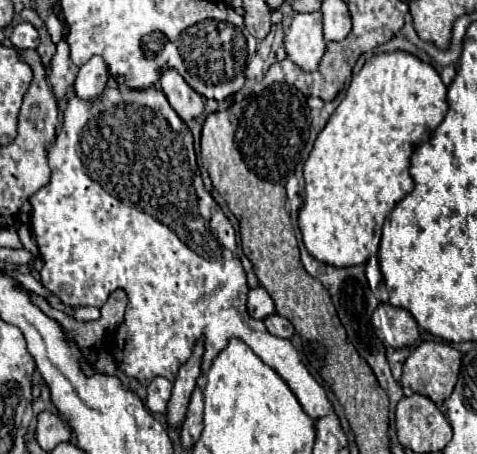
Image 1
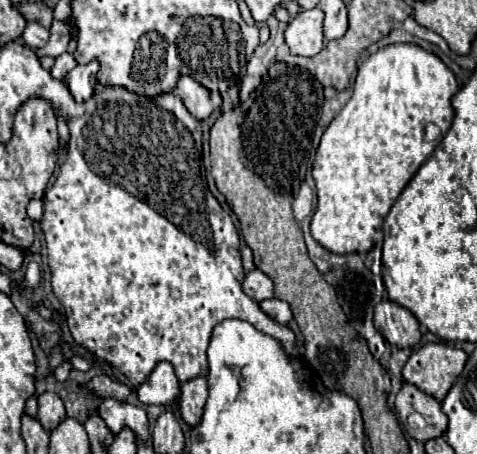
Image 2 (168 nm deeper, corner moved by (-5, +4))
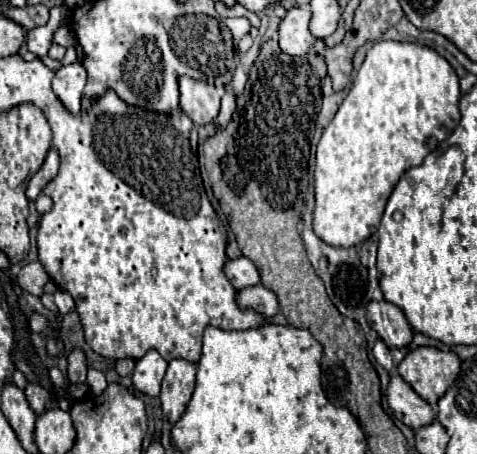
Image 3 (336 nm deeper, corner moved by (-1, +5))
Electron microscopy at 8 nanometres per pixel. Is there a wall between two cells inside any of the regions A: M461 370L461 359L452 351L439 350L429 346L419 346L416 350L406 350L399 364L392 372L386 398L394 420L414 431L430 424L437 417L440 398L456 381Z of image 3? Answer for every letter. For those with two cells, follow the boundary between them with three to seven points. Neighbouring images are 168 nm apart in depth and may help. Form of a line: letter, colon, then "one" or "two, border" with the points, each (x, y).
A: two, border (394, 371), (416, 392), (436, 413)

